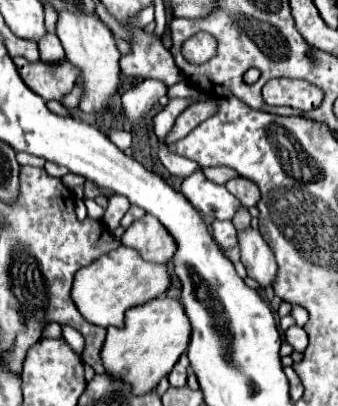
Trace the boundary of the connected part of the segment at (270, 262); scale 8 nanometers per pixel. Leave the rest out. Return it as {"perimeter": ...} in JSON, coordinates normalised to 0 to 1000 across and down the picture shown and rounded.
{"perimeter":[[[757,562],[710,567],[704,601],[710,601],[710,640],[734,680],[763,690],[775,709],[799,704],[805,685],[817,680],[817,640],[799,606],[781,596],[775,576]]]}

